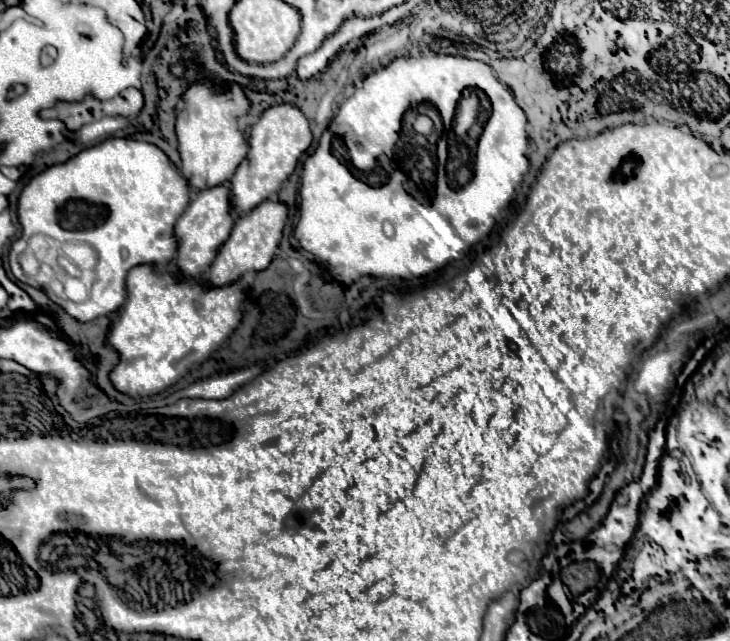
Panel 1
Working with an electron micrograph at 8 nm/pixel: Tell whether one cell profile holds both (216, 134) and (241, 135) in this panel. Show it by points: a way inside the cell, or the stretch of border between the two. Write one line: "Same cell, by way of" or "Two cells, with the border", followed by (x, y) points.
Same cell, by way of (227, 140)

